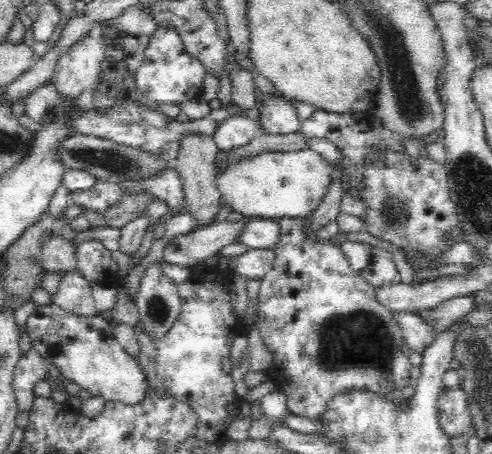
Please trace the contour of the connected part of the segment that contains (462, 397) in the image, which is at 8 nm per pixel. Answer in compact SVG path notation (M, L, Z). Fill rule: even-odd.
M461 382L459 386L438 394L438 425L448 438L460 437L462 432L473 424L467 398L467 394L461 389Z

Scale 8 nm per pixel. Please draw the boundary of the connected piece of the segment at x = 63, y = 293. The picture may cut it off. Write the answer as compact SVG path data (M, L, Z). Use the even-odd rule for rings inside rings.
M77 270L62 273L53 303L67 313L88 318L100 315L95 307L93 288L96 285L87 281Z

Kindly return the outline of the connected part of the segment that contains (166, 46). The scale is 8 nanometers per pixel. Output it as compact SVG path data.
M172 25L159 26L154 31L154 34L150 36L150 44L144 52L144 60L136 69L134 83L136 83L138 95L151 107L156 107L157 104L166 104L166 102L178 106L182 102L194 100L202 94L206 76L204 63L198 61L198 57L194 57L190 51L186 51L180 34Z

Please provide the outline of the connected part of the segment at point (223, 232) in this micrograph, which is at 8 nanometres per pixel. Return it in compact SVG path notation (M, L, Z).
M246 216L238 222L222 220L204 227L197 228L188 234L175 236L163 250L163 259L169 264L191 268L198 262L215 255L228 244L240 243Z

